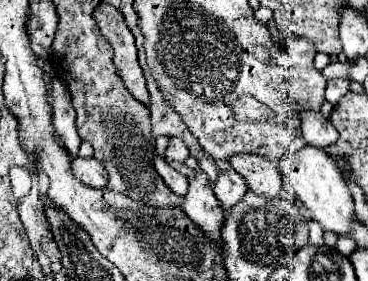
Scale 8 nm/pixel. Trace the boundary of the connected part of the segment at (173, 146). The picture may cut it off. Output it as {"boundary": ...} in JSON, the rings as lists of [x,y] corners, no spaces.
{"boundary":[[[171,138],[171,142],[169,142],[163,158],[165,160],[175,160],[175,162],[185,162],[187,156],[189,156],[189,150],[183,144],[183,140],[181,138]]]}

